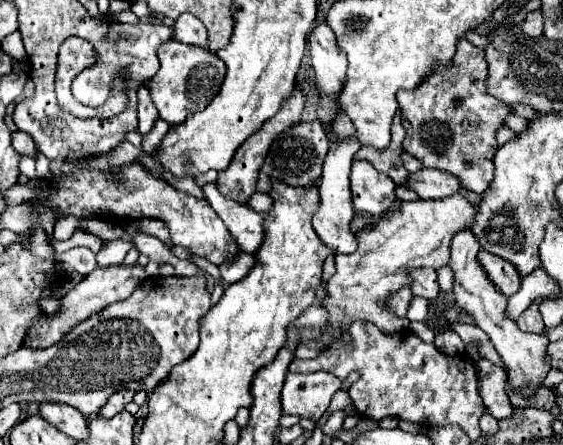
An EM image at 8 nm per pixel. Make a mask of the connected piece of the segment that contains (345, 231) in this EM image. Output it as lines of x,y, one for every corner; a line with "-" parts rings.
339,117
339,121
335,121
335,133
341,135
343,143
333,143
329,147
325,165
323,165
323,177
321,177
321,185
319,185
319,211
313,217
313,229
317,231
319,239
331,247
335,253
353,253
357,249
355,245
355,235
351,231
351,219
355,215
355,209
351,205
351,191
349,191
349,173
351,173
351,163
353,163
353,155
359,151
359,143
355,143
351,139
353,133
353,123
347,117

